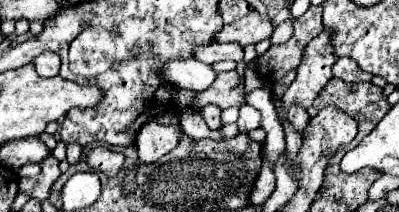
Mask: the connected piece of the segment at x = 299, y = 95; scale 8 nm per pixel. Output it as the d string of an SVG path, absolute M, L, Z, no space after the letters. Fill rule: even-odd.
M324 29L318 37L314 37L306 49L300 67L296 69L296 79L284 93L284 109L290 109L294 103L302 105L304 109L312 107L312 101L324 89L328 79L332 79L332 65L336 63L336 55L332 53L332 33Z

